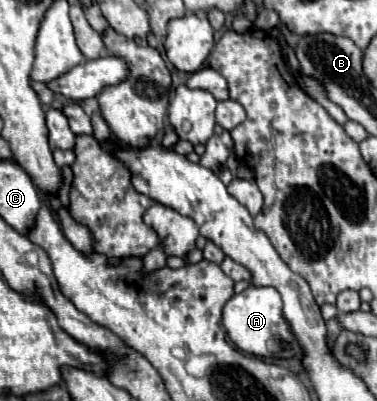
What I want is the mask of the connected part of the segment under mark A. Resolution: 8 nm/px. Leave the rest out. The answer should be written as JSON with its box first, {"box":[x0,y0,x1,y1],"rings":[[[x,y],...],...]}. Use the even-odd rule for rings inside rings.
{"box":[222,285,302,359],"rings":[[[250,285],[240,295],[234,295],[222,311],[222,323],[232,343],[250,355],[266,359],[292,359],[302,355],[302,347],[294,337],[288,321],[282,315],[282,299],[276,289]]]}

